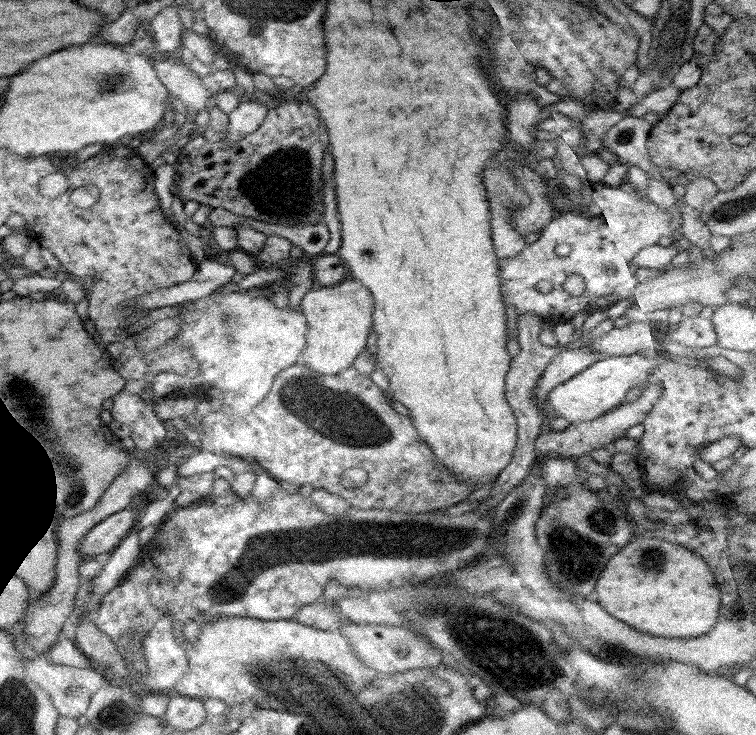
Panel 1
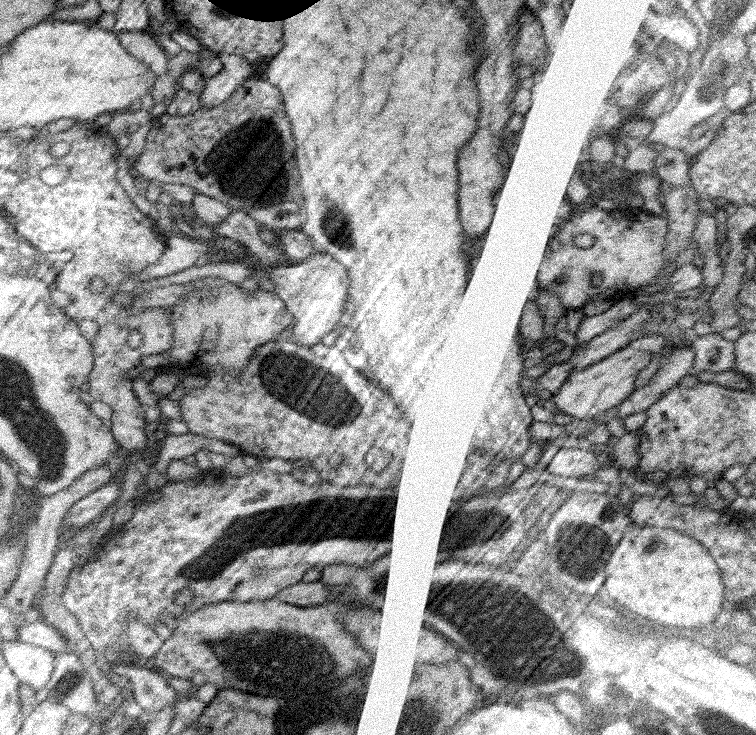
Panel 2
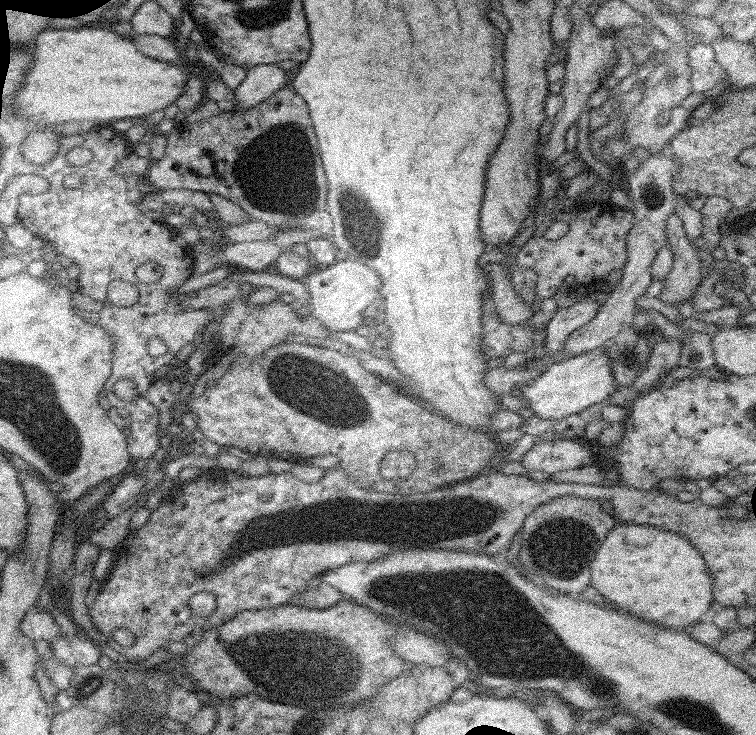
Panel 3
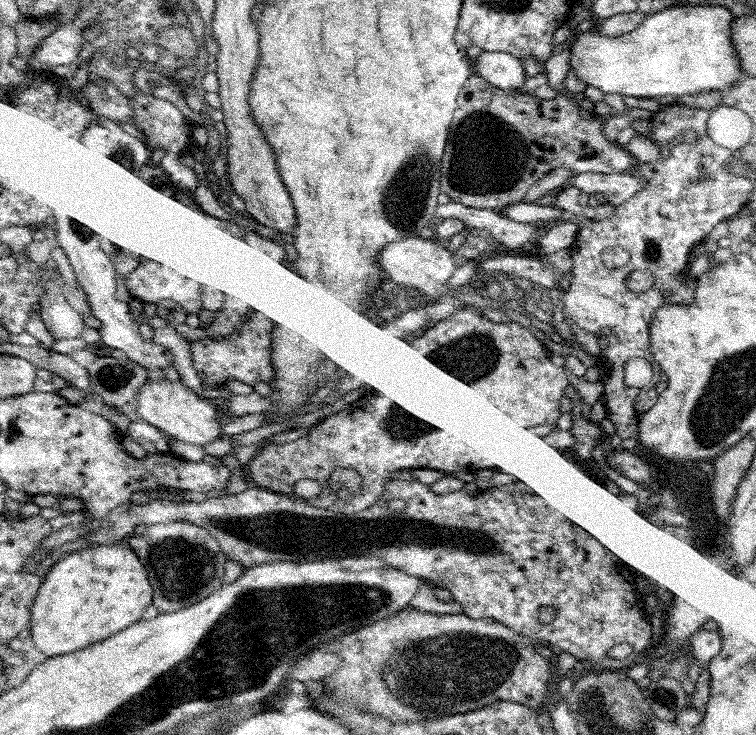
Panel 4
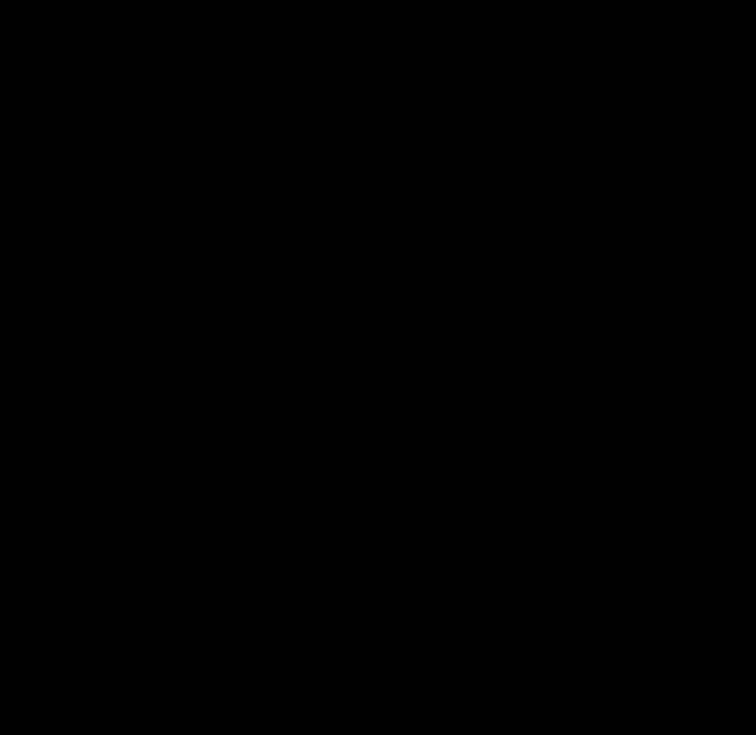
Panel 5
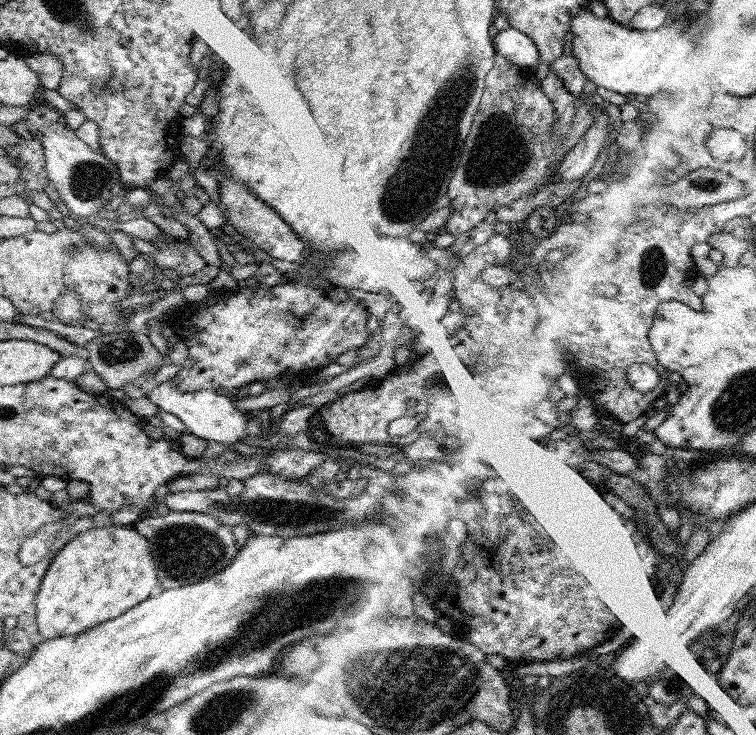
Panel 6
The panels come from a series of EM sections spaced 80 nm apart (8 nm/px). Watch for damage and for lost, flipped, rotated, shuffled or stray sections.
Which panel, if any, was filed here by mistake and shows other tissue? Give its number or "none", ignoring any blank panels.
none

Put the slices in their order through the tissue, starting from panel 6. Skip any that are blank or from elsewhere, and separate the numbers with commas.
6, 4, 3, 2, 1

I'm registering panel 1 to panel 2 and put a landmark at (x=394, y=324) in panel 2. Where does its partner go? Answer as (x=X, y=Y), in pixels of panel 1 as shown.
(x=426, y=347)

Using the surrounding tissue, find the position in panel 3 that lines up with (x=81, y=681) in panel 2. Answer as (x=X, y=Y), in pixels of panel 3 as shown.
(x=109, y=689)

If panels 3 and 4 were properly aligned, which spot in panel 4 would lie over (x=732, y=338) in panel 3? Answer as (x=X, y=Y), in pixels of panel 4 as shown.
(x=9, y=361)

